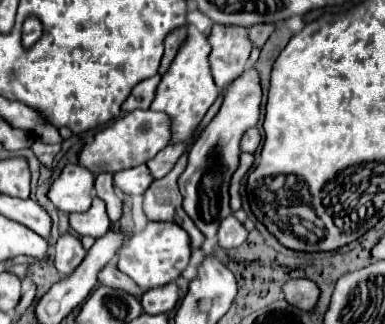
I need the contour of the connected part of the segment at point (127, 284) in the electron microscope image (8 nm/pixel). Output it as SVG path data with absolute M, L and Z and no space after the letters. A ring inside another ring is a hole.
M109 263L101 273L99 273L99 283L101 285L107 285L107 287L113 287L113 289L121 289L129 295L133 295L135 299L141 299L143 295L143 289L139 289L133 279L129 279L127 275L121 275L121 271L117 271L115 263Z

